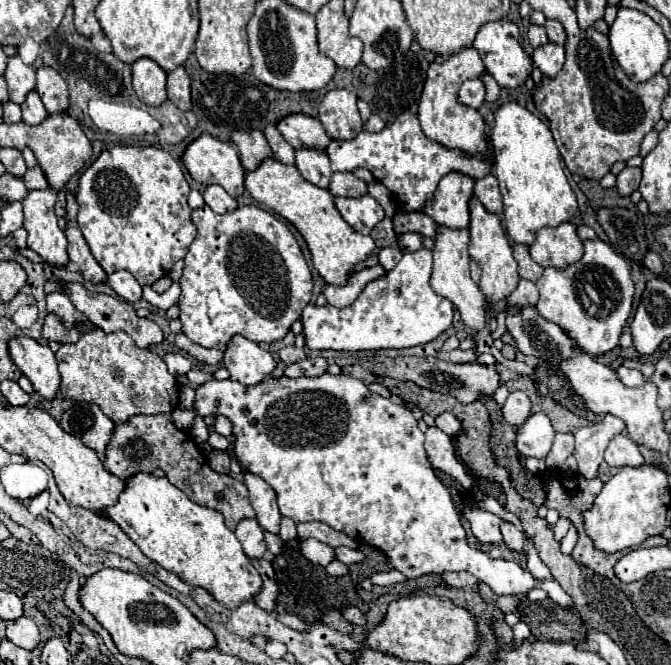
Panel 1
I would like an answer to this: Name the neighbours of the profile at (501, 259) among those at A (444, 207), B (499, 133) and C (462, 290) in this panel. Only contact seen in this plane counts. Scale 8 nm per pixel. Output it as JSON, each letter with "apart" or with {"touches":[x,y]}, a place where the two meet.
{"A":{"touches":[468,212]},"B":{"touches":[506,231]},"C":{"touches":[468,245]}}

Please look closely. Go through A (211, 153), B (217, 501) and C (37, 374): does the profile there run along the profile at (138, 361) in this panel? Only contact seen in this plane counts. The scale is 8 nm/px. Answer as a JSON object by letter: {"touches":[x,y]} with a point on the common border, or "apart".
{"A":"apart","B":{"touches":[143,414]},"C":{"touches":[59,372]}}

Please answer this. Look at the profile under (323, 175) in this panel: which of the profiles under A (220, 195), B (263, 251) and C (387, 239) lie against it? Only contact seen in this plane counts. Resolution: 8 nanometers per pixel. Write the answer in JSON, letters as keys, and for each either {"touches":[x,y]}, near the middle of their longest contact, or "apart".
{"A":"apart","B":"apart","C":"apart"}

